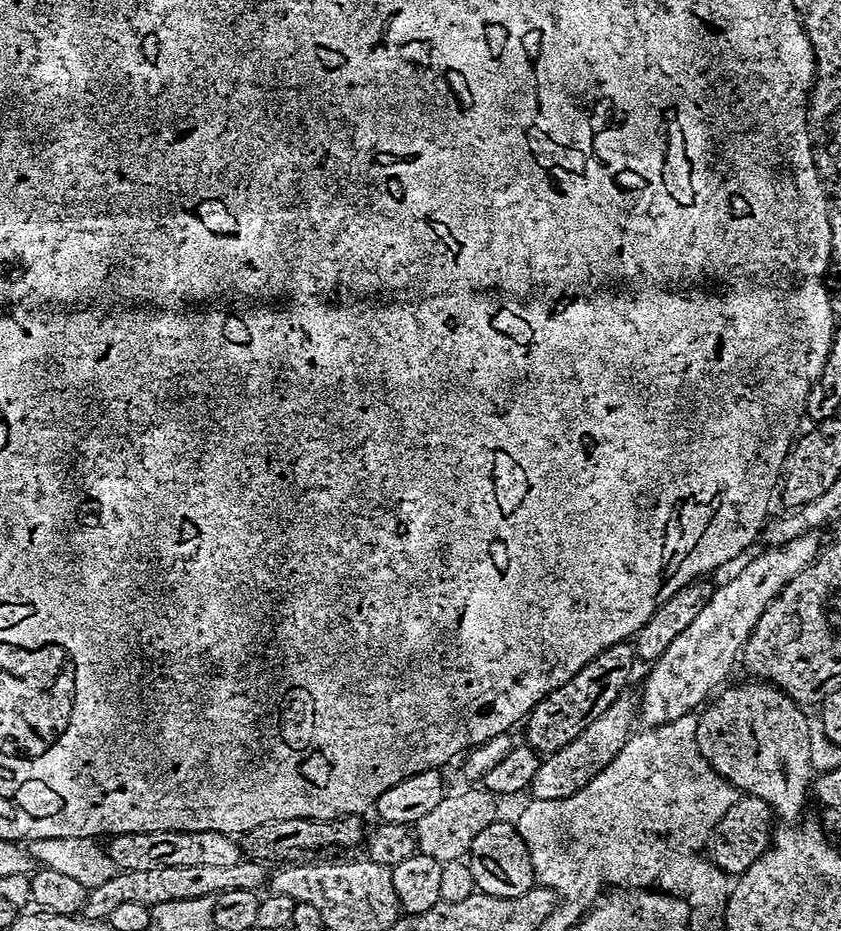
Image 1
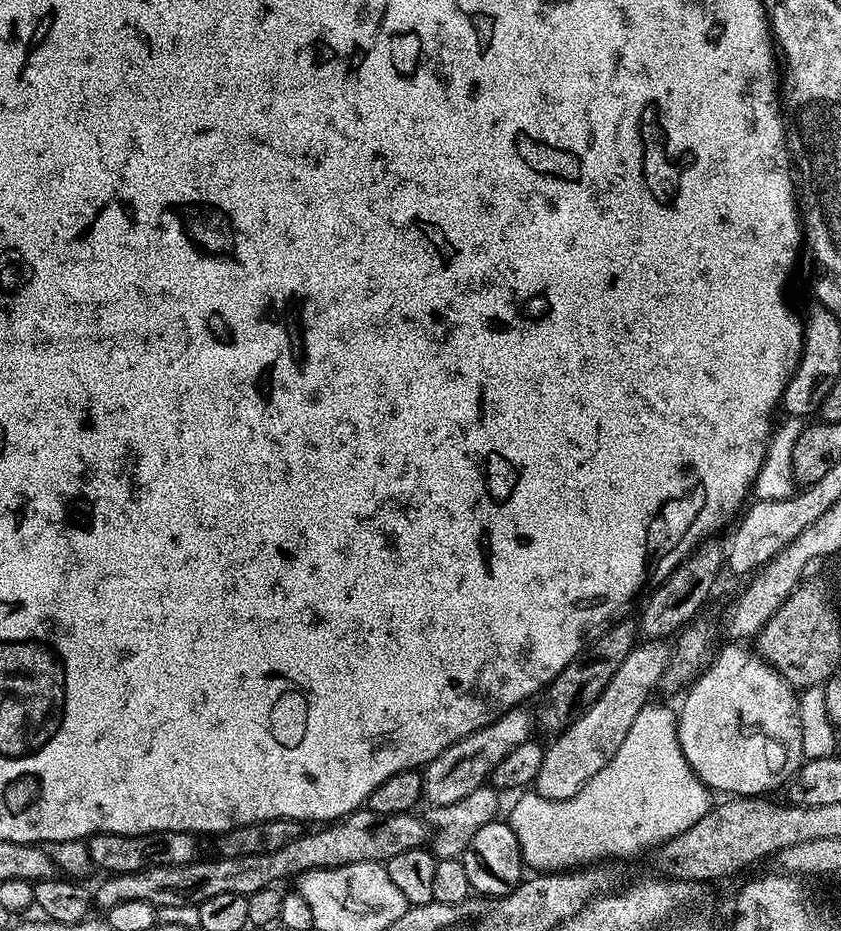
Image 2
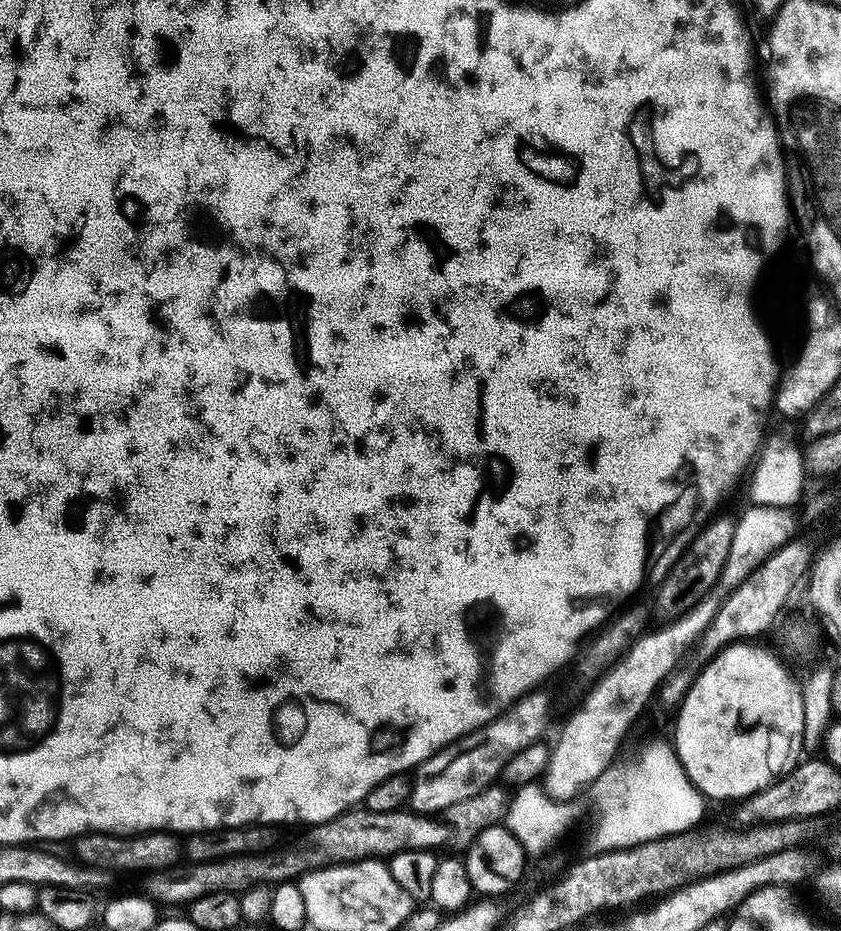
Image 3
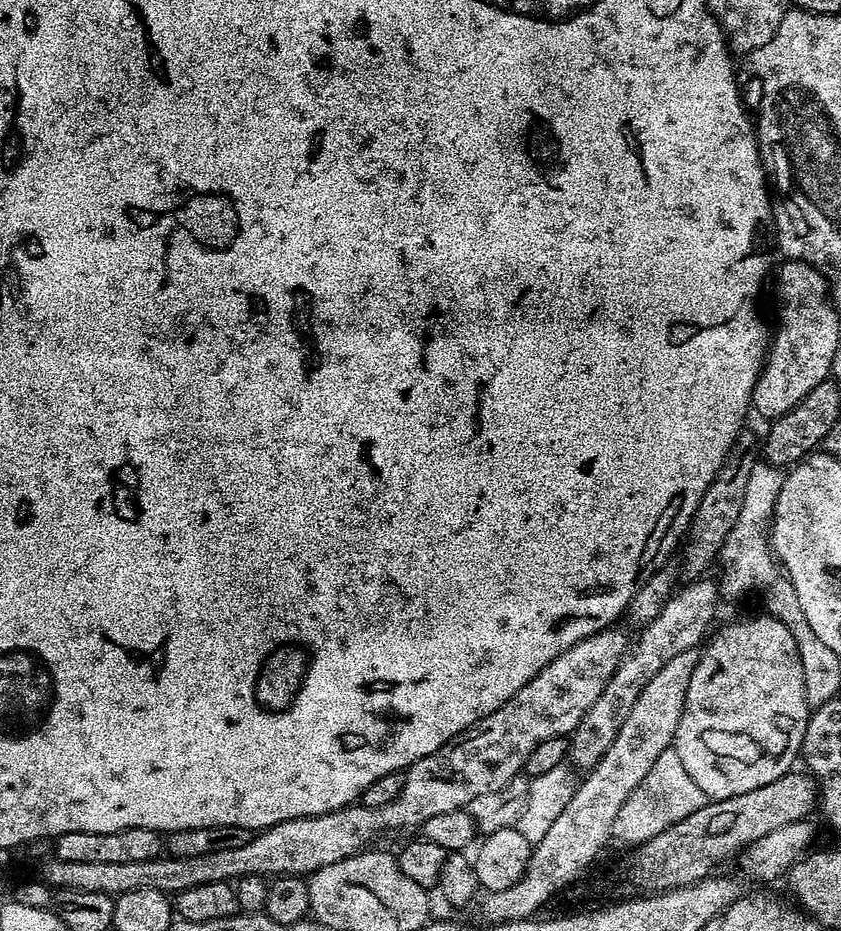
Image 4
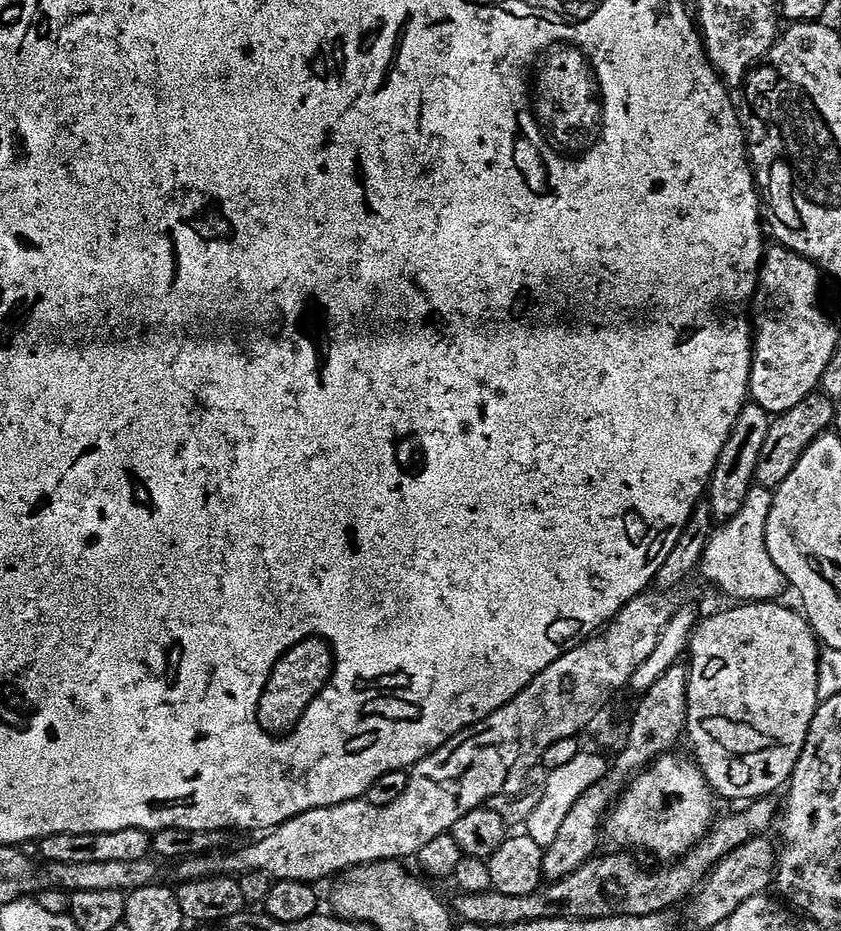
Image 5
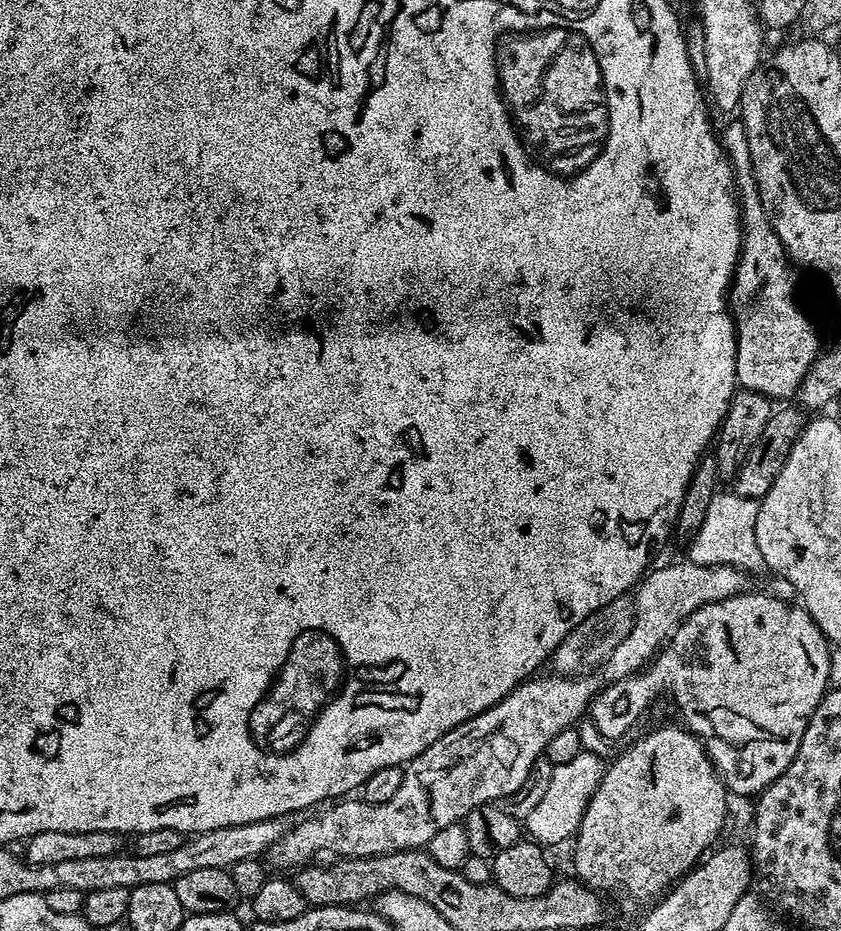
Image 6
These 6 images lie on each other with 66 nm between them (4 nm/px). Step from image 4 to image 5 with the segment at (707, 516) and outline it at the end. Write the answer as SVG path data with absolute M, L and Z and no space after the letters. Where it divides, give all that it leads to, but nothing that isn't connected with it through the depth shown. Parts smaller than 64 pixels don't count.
M745 402L738 418L732 427L732 433L728 438L718 456L718 462L714 466L712 476L708 480L706 489L710 497L712 515L716 518L727 518L735 514L742 506L748 489L753 487L756 474L756 463L760 460L762 442L768 433L770 413L762 410L762 406Z

